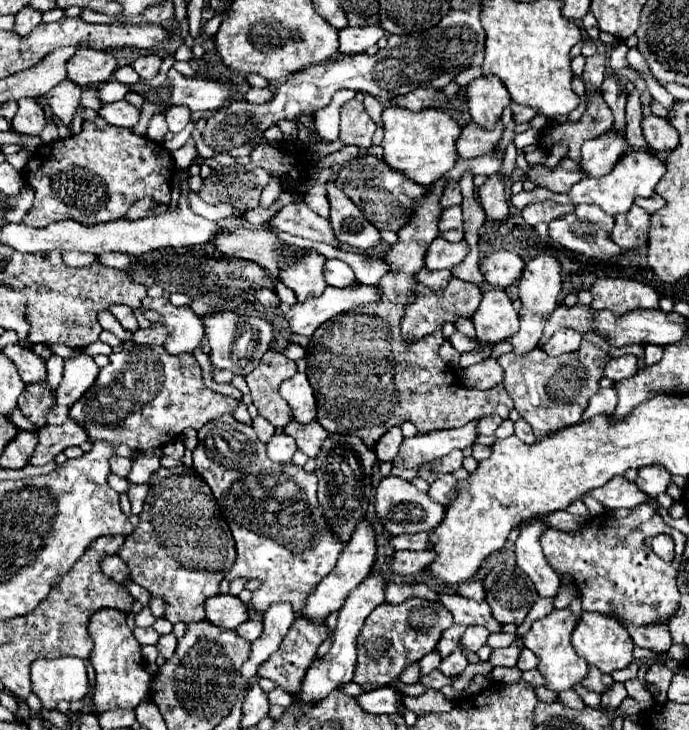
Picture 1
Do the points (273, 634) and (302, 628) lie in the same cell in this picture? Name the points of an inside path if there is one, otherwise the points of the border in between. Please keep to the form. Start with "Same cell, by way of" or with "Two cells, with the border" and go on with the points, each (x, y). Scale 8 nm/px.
Two cells, with the border (257, 670), (263, 662), (269, 659), (273, 652), (277, 651), (283, 638), (287, 635), (288, 627), (297, 617), (297, 614)

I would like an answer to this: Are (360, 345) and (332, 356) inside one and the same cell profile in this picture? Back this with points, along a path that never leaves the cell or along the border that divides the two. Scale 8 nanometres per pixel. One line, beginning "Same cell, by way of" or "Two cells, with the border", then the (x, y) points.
Same cell, by way of (347, 354)

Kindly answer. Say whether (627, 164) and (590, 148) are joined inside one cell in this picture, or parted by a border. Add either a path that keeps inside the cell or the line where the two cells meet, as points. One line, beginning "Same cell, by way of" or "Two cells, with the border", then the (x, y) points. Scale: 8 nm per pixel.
Two cells, with the border (586, 177), (600, 178), (609, 174), (609, 172), (615, 167), (617, 160), (619, 160), (619, 158), (629, 148)

